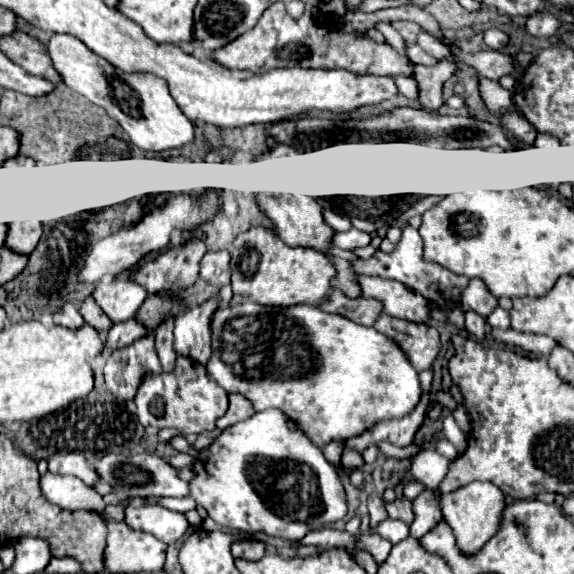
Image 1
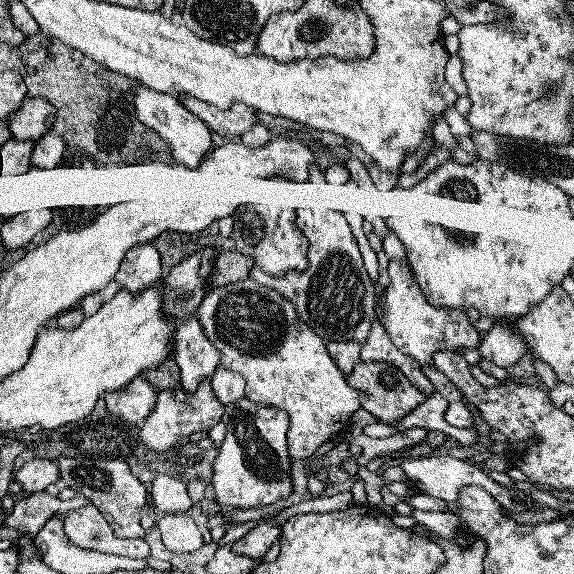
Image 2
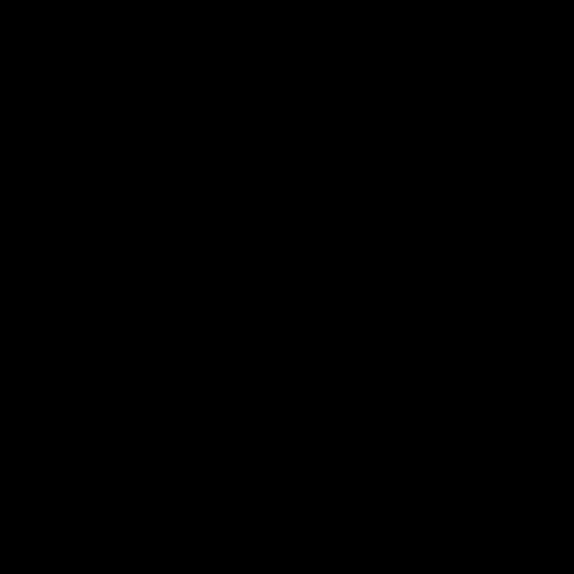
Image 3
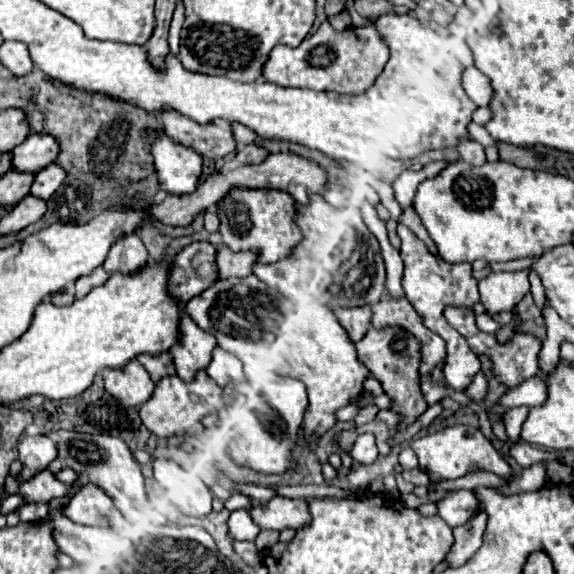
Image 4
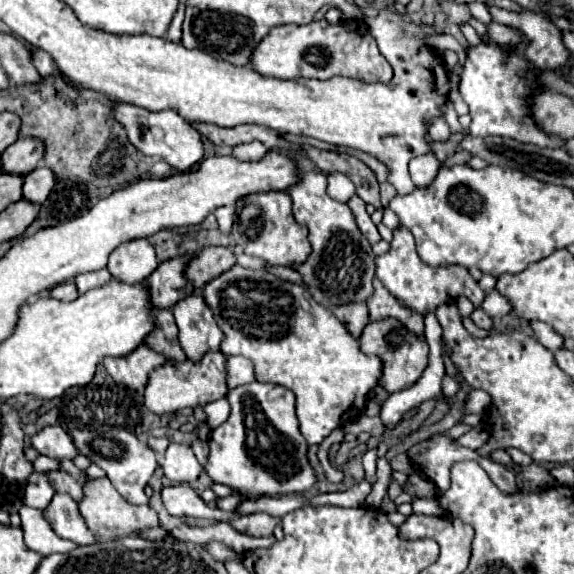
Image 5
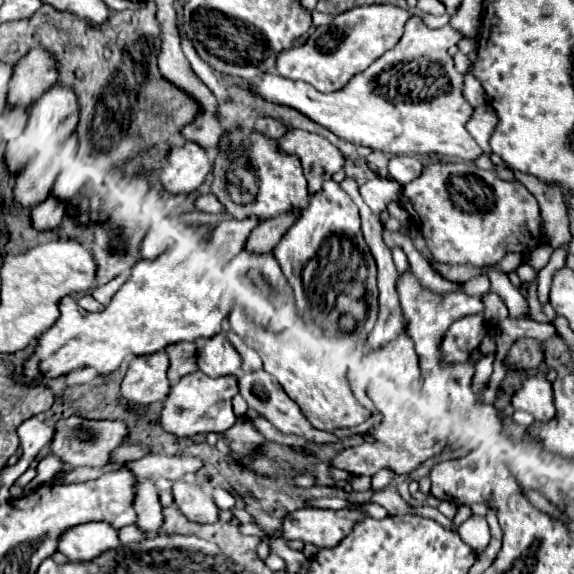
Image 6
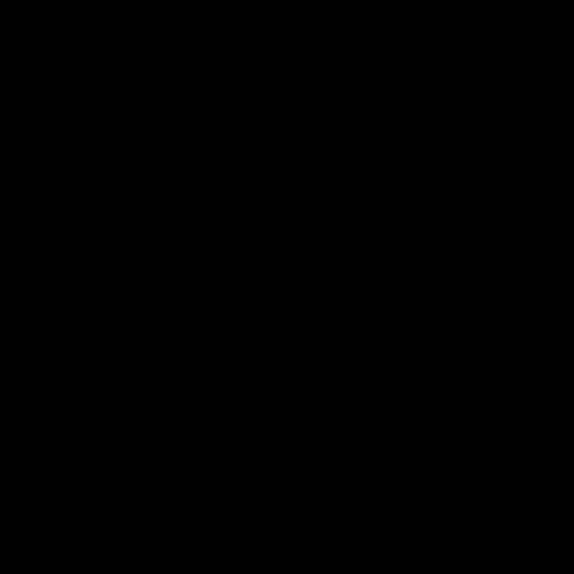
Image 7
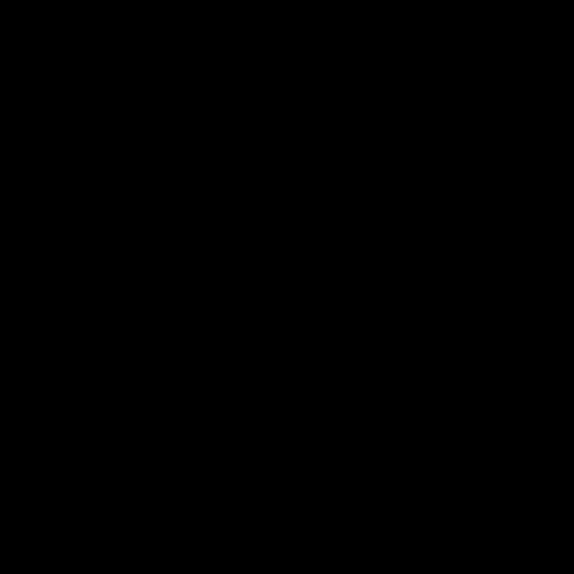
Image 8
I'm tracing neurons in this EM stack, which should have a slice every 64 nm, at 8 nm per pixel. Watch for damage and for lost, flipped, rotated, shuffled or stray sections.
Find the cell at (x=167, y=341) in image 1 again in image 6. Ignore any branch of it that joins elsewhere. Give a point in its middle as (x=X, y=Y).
(x=183, y=356)

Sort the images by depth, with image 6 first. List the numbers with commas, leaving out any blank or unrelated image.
6, 4, 2, 5, 1

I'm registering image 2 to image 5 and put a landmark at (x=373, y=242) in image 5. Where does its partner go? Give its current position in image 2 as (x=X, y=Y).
(x=370, y=268)

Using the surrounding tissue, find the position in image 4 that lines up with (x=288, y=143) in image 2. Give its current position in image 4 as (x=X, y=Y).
(x=283, y=163)

